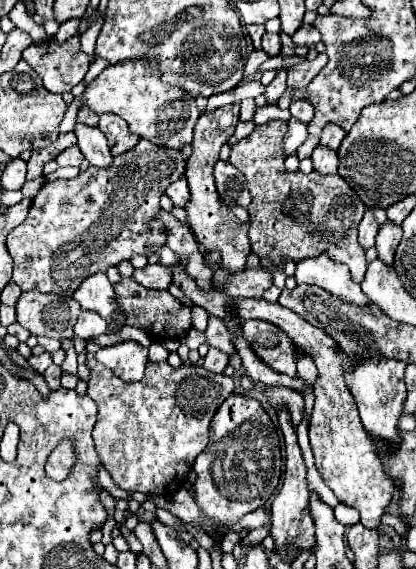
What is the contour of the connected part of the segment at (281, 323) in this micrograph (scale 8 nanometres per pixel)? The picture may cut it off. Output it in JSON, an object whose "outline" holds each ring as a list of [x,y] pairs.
{"outline":[[[172,266],[174,270],[174,282],[184,290],[184,294],[196,304],[202,306],[208,314],[216,314],[220,320],[226,318],[226,308],[232,308],[232,314],[240,320],[252,320],[252,318],[262,318],[274,326],[278,326],[282,332],[290,336],[290,340],[306,350],[316,368],[318,368],[318,378],[314,382],[314,394],[316,394],[316,404],[308,422],[308,436],[310,436],[310,446],[314,454],[314,462],[318,472],[322,474],[326,486],[334,492],[334,496],[346,504],[352,506],[360,512],[360,520],[366,528],[378,530],[380,518],[384,514],[384,508],[390,504],[394,496],[394,484],[392,480],[384,474],[382,462],[378,458],[378,450],[374,442],[370,440],[368,432],[364,432],[364,426],[360,424],[360,416],[356,412],[356,402],[352,400],[350,388],[344,380],[344,372],[350,372],[350,360],[340,352],[338,344],[320,328],[308,324],[304,318],[296,316],[296,312],[280,306],[280,304],[270,304],[264,298],[230,298],[222,292],[204,292],[196,282],[180,268]]]}

